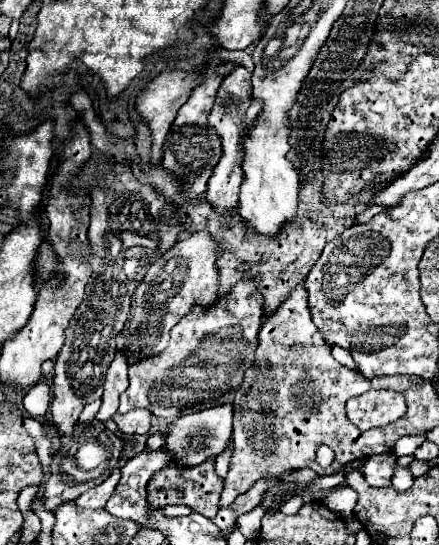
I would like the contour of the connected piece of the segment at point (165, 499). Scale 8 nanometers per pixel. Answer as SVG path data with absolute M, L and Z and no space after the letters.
M214 458L198 464L198 466L190 466L190 468L182 468L180 464L168 464L166 468L158 470L152 478L150 484L146 488L148 492L148 510L162 510L170 504L184 504L188 508L192 508L194 512L206 516L206 518L214 518L218 512L218 500L220 500L220 492L222 492L222 484L224 480L216 474L214 468Z

